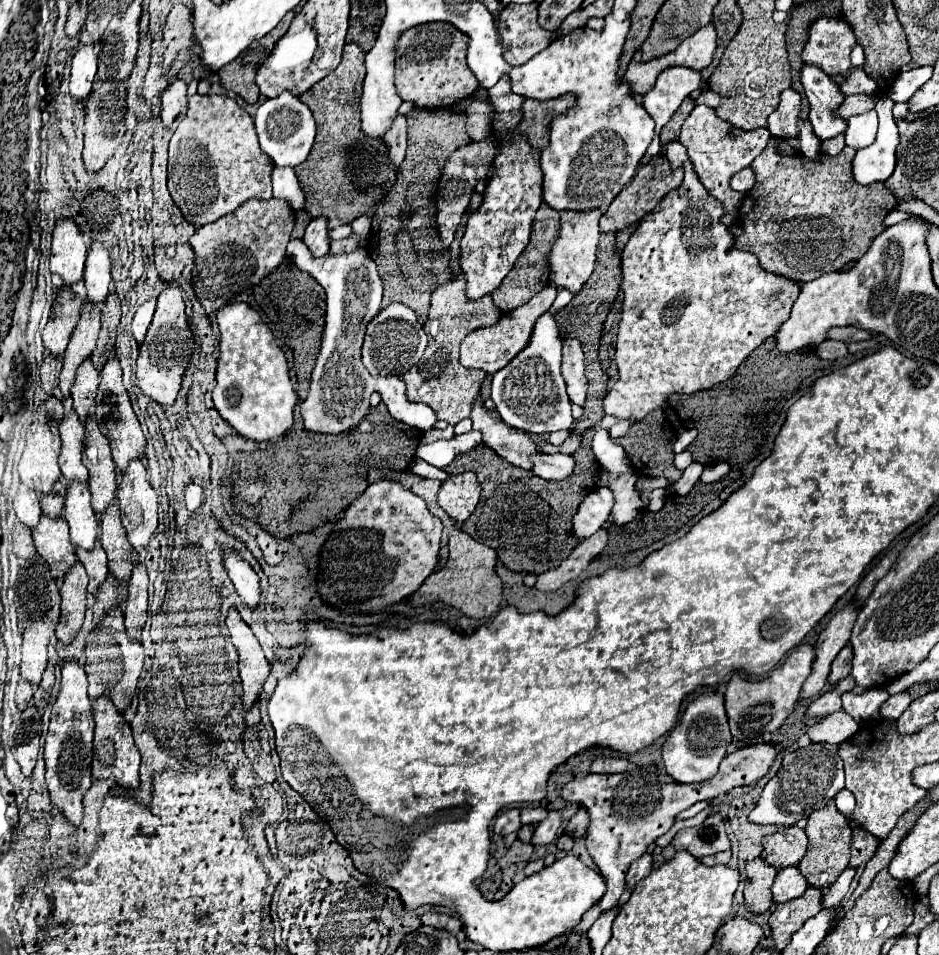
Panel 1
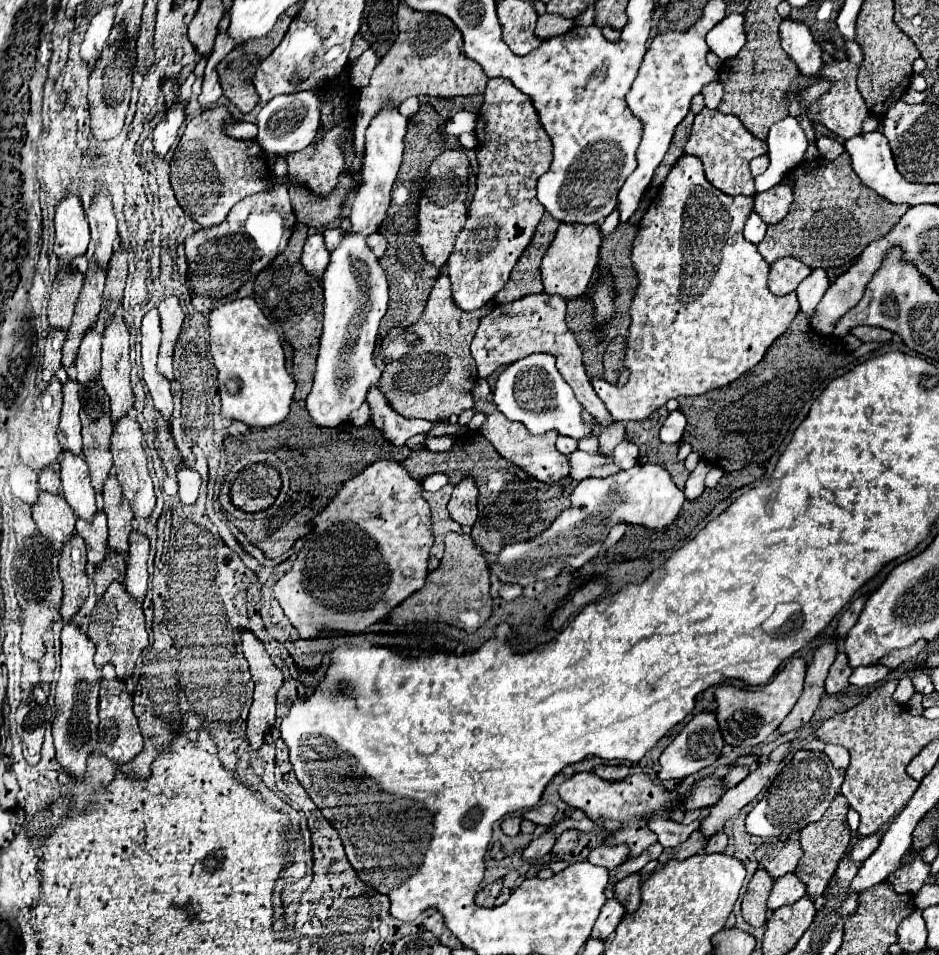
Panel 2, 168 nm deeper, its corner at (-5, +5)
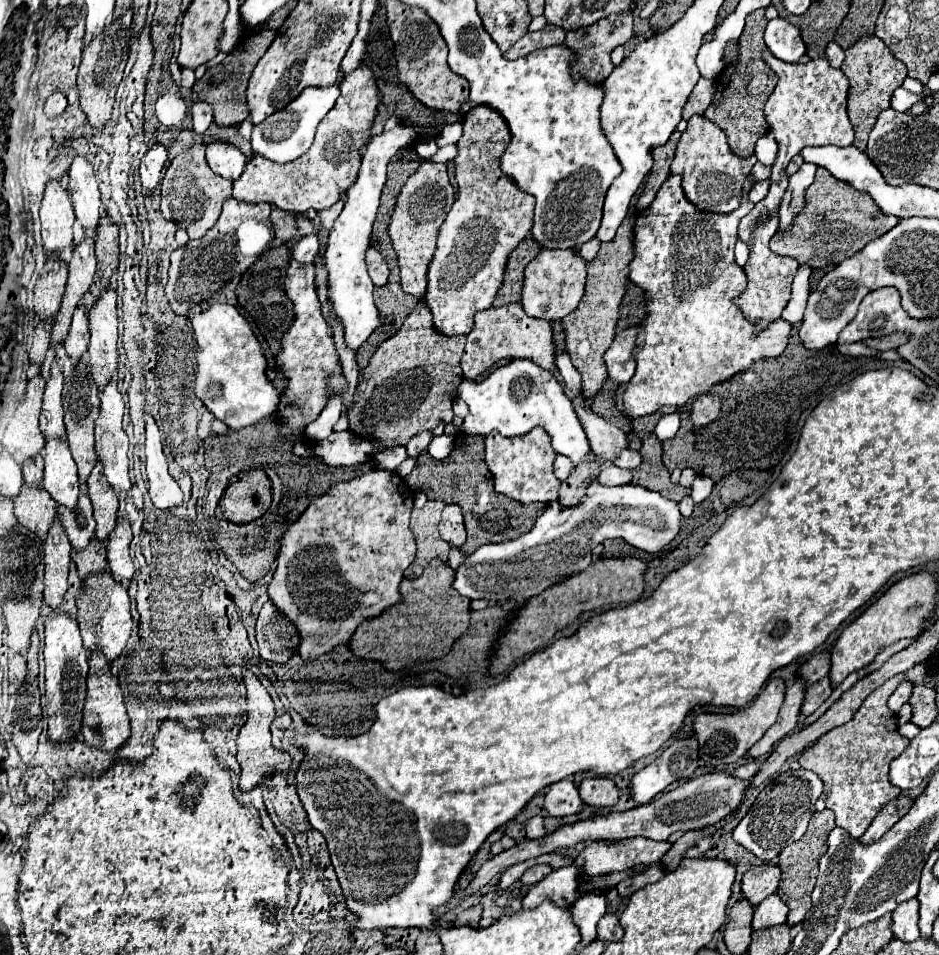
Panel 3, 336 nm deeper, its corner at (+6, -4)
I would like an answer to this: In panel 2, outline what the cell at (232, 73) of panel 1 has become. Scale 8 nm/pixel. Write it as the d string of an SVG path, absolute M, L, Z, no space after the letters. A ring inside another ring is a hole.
M286 13L280 15L280 19L276 21L274 29L272 29L268 35L264 35L264 37L260 37L260 39L248 39L248 41L242 43L240 47L234 47L234 49L216 65L216 71L218 71L218 77L220 77L220 85L222 85L222 89L224 89L224 95L230 99L232 105L238 107L240 113L250 113L250 111L254 109L254 105L258 103L258 95L256 95L256 89L254 89L254 85L252 85L252 77L254 77L256 69L258 69L258 63L262 63L262 61L268 57L268 53L272 53L272 49L282 41L282 37L284 37L286 31L288 31L290 21L292 21L292 19L290 19Z

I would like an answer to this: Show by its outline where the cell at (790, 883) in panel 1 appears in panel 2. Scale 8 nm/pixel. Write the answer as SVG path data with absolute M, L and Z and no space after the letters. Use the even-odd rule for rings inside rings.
M788 873L780 879L774 881L774 889L768 897L768 909L778 909L778 907L784 907L784 905L792 905L796 903L798 899L802 899L806 895L804 891L804 885L796 879L794 873Z

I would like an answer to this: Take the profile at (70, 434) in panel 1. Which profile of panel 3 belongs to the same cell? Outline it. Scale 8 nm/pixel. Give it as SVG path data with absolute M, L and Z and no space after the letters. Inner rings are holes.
M57 364L51 366L51 378L47 380L45 396L43 396L43 410L39 416L41 432L45 438L61 438L65 440L65 424L63 424L63 374Z

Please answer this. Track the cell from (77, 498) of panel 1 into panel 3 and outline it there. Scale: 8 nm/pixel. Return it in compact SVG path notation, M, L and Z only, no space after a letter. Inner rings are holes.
M47 440L43 448L45 460L45 480L43 488L51 494L51 498L73 510L79 502L79 476L77 466L71 458L69 446L65 440Z

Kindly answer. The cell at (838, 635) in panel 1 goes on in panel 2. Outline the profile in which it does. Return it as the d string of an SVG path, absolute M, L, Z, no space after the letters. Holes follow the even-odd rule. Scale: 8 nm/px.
M830 637L816 653L814 653L814 661L808 665L806 669L806 681L804 681L804 691L798 699L798 703L794 705L794 709L788 713L788 717L780 723L778 733L790 733L794 729L800 729L804 723L808 723L824 695L824 679L828 675L830 665L834 663L838 651L838 641L834 637Z

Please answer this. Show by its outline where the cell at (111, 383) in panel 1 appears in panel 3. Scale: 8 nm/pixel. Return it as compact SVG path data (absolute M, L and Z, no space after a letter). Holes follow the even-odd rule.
M107 288L101 298L95 302L89 312L89 356L91 356L91 374L99 388L109 384L117 376L119 352L117 352L117 304L115 290Z

